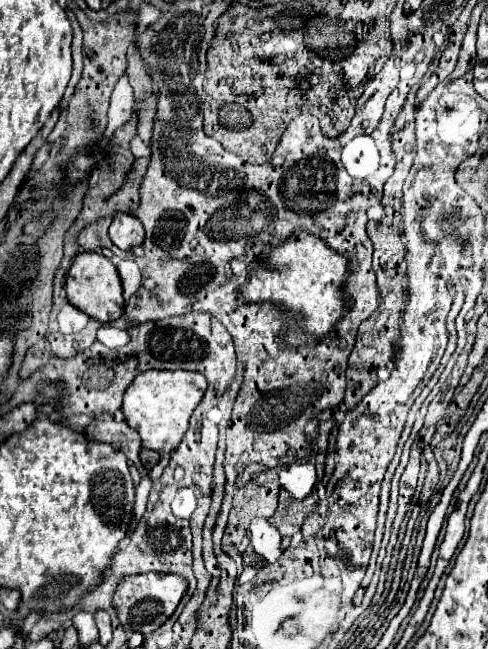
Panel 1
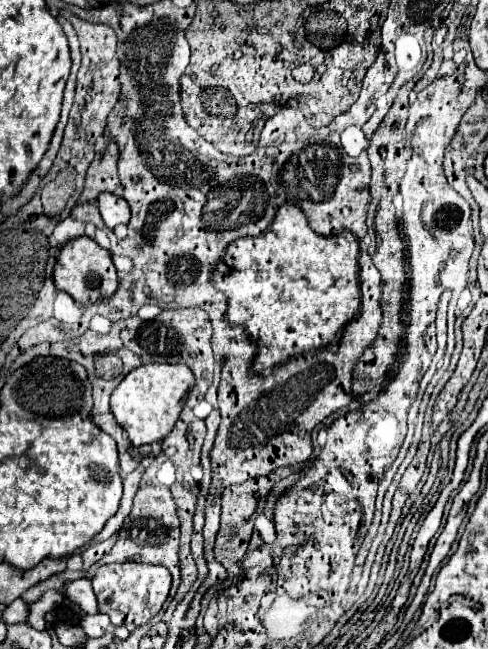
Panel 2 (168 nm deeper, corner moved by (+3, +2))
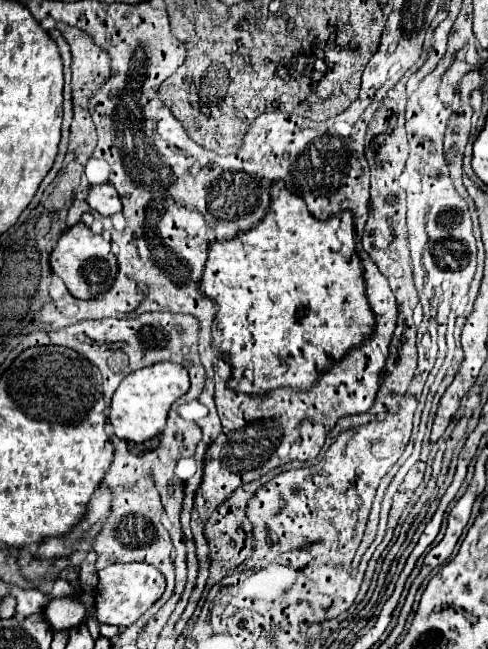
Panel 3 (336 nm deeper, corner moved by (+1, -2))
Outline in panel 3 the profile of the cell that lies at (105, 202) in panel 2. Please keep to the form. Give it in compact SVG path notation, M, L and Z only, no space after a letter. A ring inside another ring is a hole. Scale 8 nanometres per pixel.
M101 184L101 186L91 186L89 188L89 196L87 196L87 204L99 212L101 216L113 216L119 214L123 210L121 206L121 198L117 194L117 190L111 184Z

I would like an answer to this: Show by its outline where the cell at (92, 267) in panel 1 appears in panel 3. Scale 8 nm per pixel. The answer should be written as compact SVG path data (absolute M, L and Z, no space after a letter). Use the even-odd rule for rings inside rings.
M79 222L73 228L69 228L67 232L63 232L63 236L59 238L59 242L51 254L51 270L65 282L67 290L75 298L93 300L93 298L97 298L97 294L105 292L115 282L117 258L111 250L109 242L105 242L101 236L93 234L83 222Z

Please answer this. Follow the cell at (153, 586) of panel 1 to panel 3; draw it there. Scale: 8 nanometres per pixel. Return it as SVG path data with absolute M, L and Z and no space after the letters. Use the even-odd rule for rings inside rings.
M111 564L99 572L99 584L95 590L95 612L101 624L129 626L137 622L163 594L165 578L155 566L149 564Z

